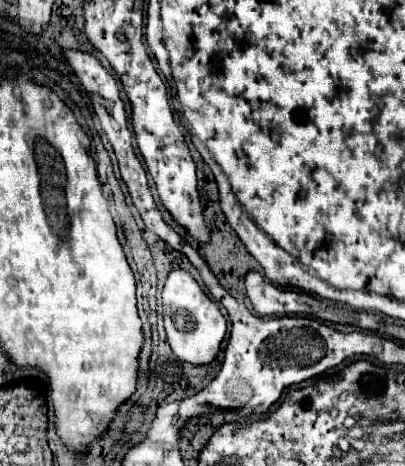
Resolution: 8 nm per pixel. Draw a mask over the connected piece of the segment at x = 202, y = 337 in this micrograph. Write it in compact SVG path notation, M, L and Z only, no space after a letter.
M172 270L162 290L162 306L164 306L164 328L168 334L168 342L172 352L188 364L200 366L210 364L220 350L220 344L226 334L226 318L222 316L218 304L204 294L198 282L184 270Z

